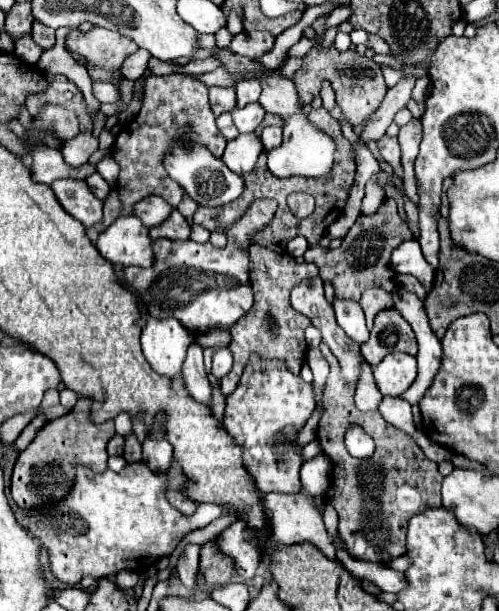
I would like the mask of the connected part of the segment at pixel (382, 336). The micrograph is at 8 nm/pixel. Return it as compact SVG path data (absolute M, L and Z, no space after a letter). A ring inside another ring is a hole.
M385 309L375 317L371 339L361 345L363 357L375 367L391 351L403 351L409 355L417 353L417 341L411 325L395 309Z

